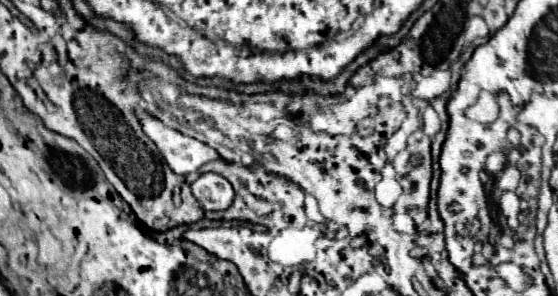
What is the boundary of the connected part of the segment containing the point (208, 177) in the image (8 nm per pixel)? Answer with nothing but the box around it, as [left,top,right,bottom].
[192,173,234,211]

